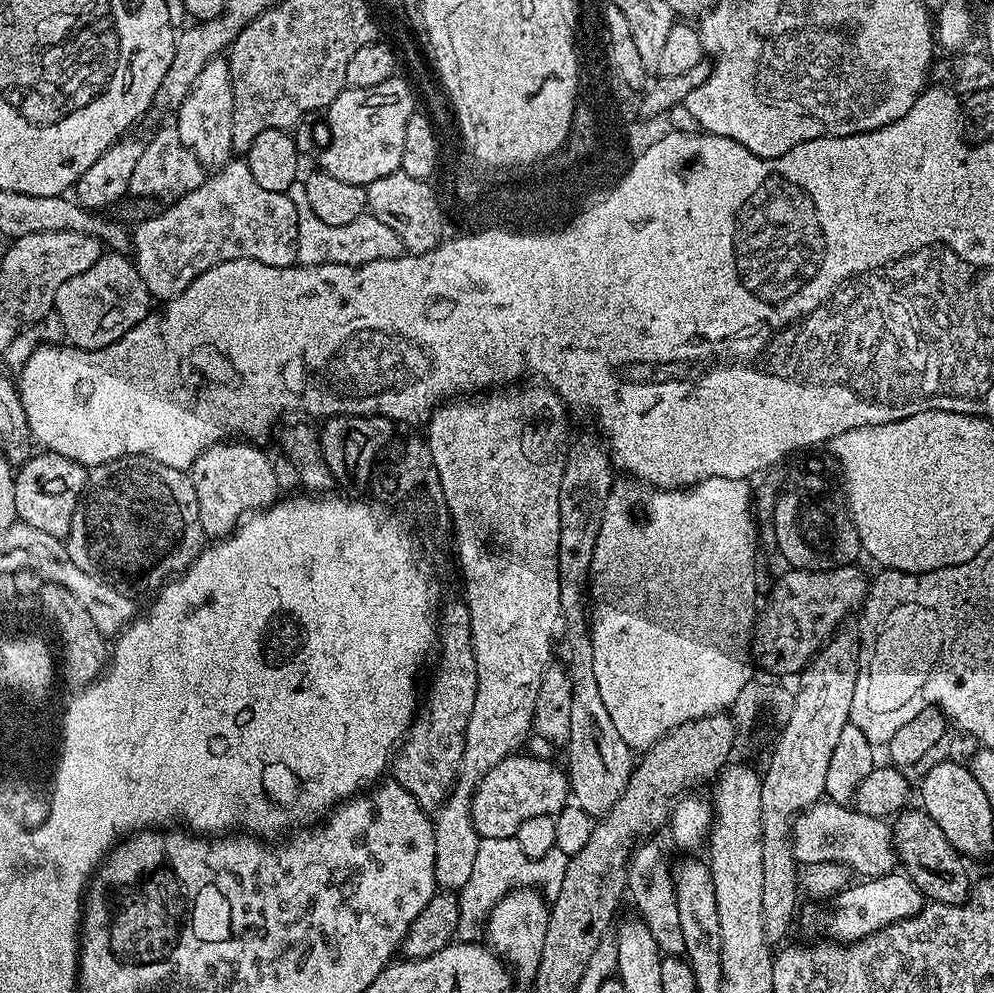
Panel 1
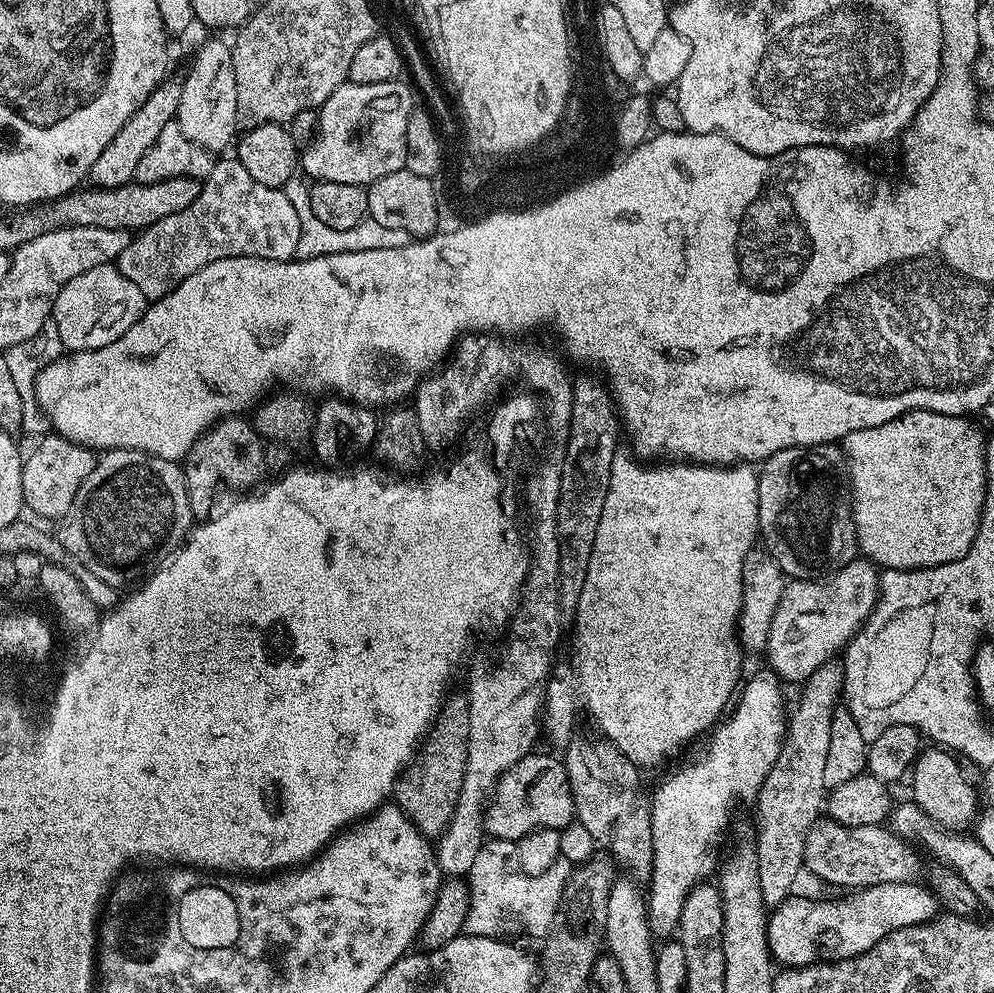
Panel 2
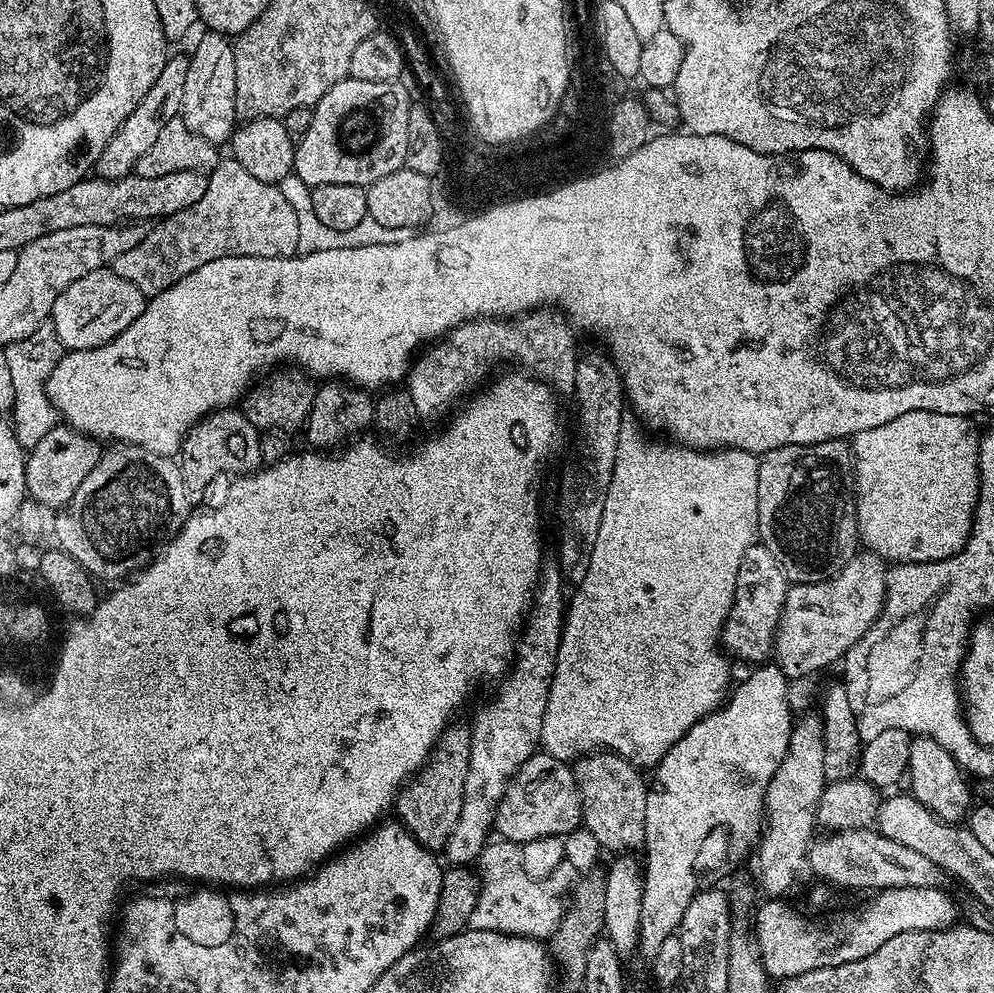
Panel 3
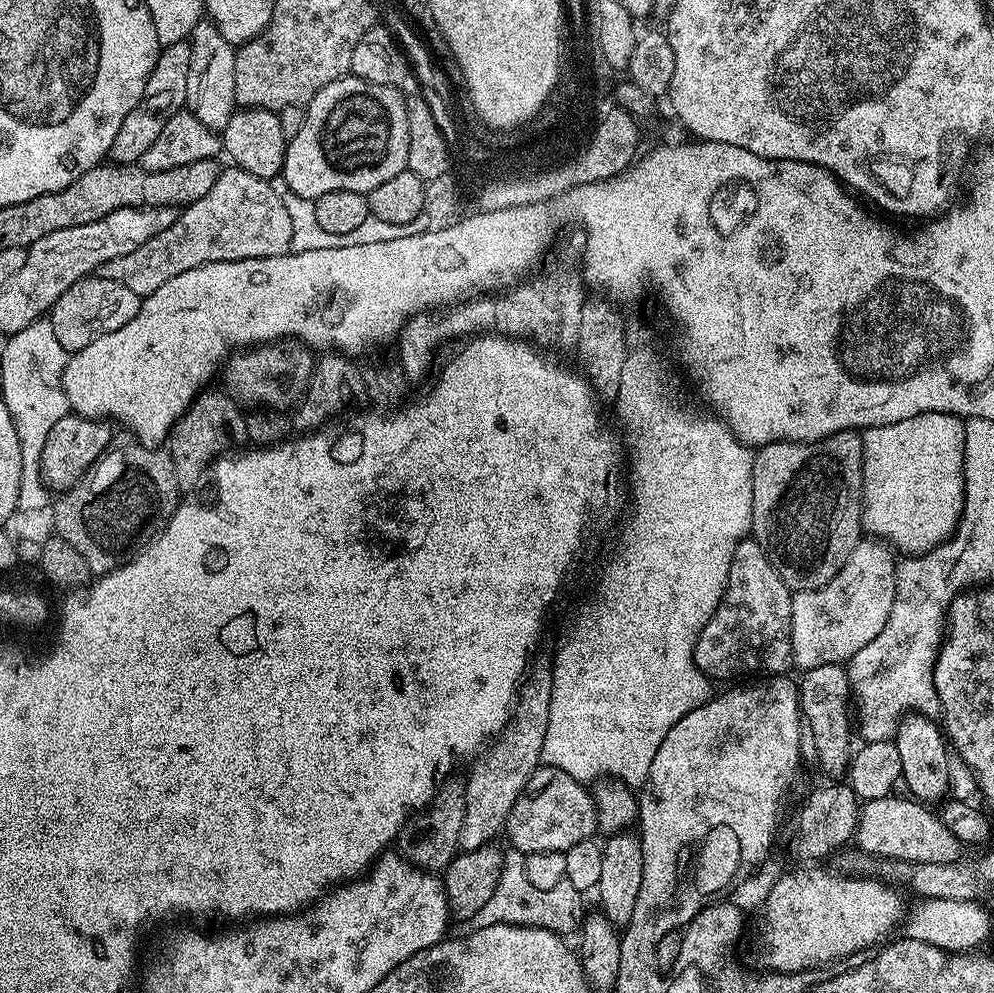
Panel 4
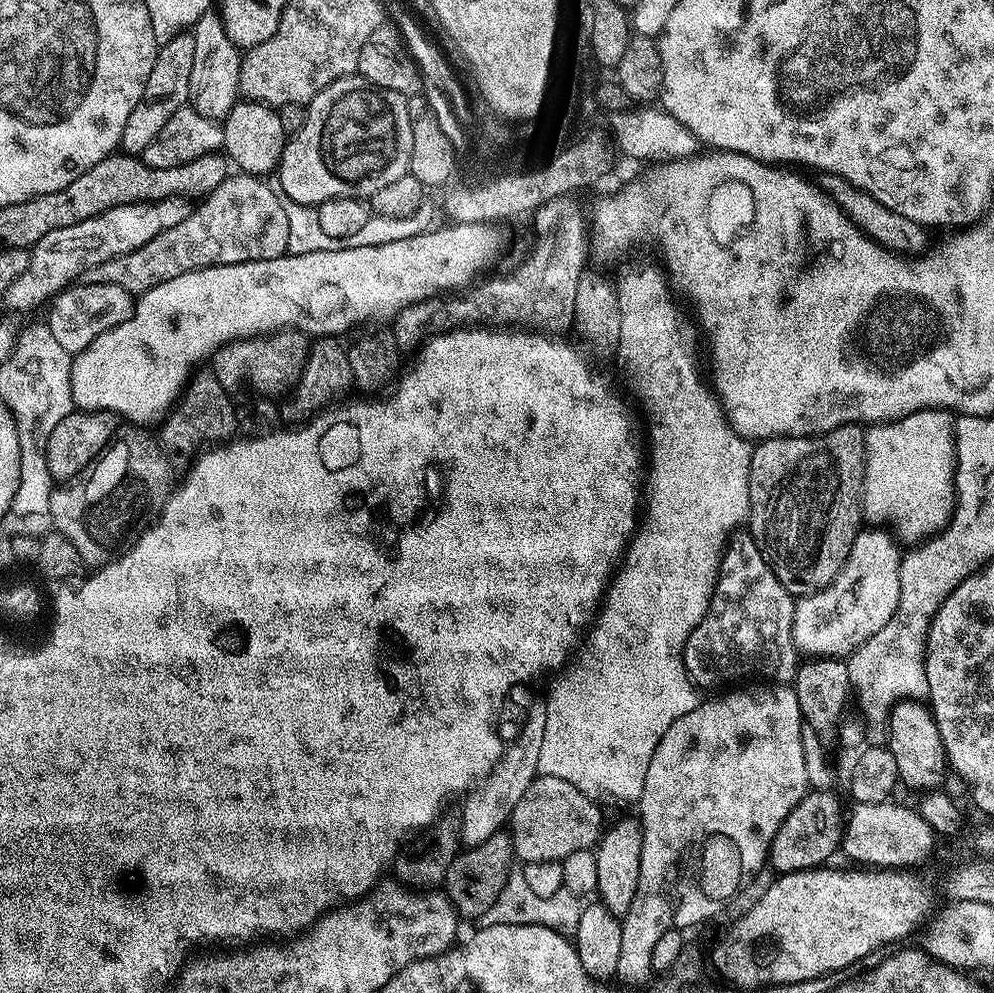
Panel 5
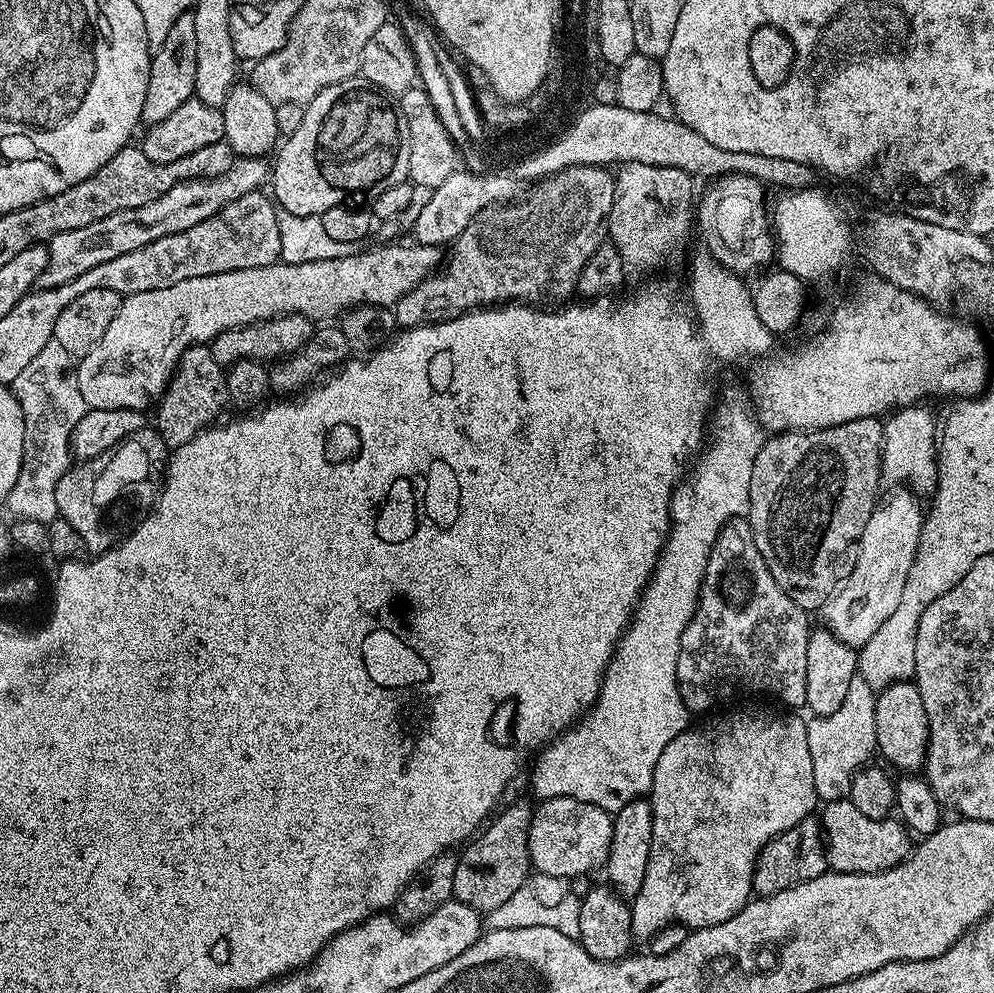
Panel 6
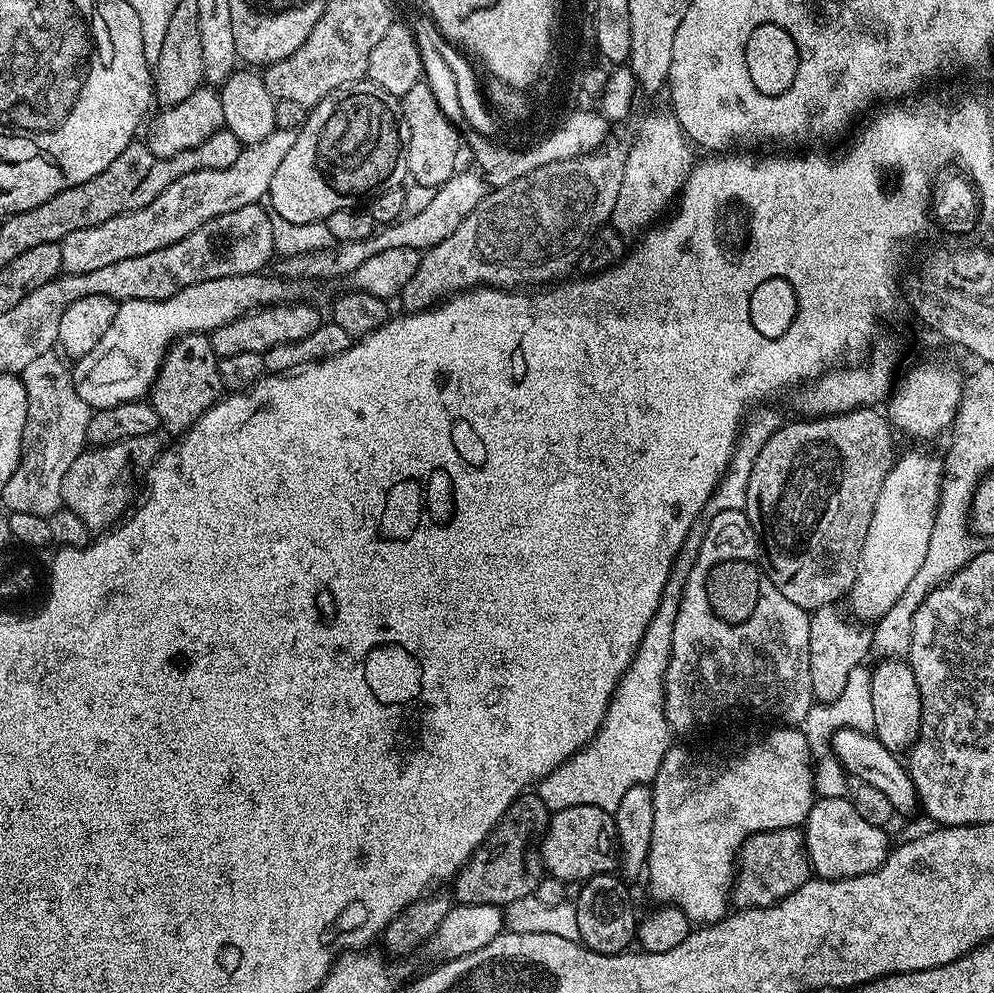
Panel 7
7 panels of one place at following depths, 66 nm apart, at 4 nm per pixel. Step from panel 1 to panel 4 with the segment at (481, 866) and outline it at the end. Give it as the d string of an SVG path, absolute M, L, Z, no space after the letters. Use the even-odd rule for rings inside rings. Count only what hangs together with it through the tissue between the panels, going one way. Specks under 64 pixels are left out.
M515 850L504 852L503 873L500 875L498 886L490 900L482 906L482 910L475 916L473 923L476 928L494 925L518 925L521 928L546 928L557 934L575 931L574 913L578 910L580 893L566 877L562 878L554 888L540 891L534 888L526 876L525 853Z

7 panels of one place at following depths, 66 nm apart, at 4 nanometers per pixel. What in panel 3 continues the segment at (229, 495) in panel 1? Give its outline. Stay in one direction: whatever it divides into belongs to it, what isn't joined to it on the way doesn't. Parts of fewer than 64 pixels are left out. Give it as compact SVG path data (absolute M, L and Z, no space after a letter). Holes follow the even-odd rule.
M229 406L211 412L208 416L198 421L186 434L178 453L178 463L182 474L182 486L186 490L189 501L196 502L204 496L204 488L212 484L212 480L219 478L223 472L229 472L229 477L239 478L247 476L249 472L257 471L261 467L264 455L260 449L261 429L255 428L248 417L244 415L239 407Z

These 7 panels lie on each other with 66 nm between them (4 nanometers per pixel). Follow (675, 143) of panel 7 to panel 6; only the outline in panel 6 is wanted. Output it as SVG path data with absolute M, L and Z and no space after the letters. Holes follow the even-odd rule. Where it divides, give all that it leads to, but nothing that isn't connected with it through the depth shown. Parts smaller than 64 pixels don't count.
M625 164L615 177L614 206L608 214L606 232L618 254L622 254L625 273L640 276L662 264L678 263L688 244L688 231L694 228L694 201L698 191L693 173L670 166Z

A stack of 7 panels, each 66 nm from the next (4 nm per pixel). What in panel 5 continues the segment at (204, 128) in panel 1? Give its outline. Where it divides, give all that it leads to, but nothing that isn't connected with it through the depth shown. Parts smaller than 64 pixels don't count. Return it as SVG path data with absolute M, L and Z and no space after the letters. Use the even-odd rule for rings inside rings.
M209 10L190 29L194 38L194 66L190 69L190 106L211 120L224 121L240 96L241 49L226 34L219 11Z

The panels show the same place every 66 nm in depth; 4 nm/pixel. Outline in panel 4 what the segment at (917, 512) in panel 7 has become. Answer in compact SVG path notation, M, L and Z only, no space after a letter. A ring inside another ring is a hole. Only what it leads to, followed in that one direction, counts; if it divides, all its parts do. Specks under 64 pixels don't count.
M862 538L848 561L826 586L813 592L797 592L792 598L792 664L807 670L814 666L844 664L866 642L874 642L890 618L896 597L897 557L889 545Z

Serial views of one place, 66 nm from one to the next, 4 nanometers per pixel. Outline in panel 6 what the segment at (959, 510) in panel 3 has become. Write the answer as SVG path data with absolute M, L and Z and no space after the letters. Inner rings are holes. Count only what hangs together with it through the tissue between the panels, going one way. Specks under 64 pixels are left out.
M922 406L901 408L883 421L884 444L880 447L880 475L892 486L907 486L913 493L935 493L938 475L938 420Z

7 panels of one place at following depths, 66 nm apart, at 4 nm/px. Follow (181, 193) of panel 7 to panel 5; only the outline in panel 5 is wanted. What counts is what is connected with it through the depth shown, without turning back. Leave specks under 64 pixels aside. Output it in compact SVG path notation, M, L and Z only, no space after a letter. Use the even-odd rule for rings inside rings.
M171 196L151 202L114 206L114 210L106 210L94 218L86 218L86 222L78 222L78 226L62 226L62 230L50 230L50 234L46 234L46 238L39 240L30 250L30 266L22 278L10 286L7 303L12 303L20 312L38 304L47 305L57 293L76 284L94 266L115 256L130 254L146 246L150 238L158 238L162 230L170 230L178 226L178 222L186 222L193 209L189 197Z

